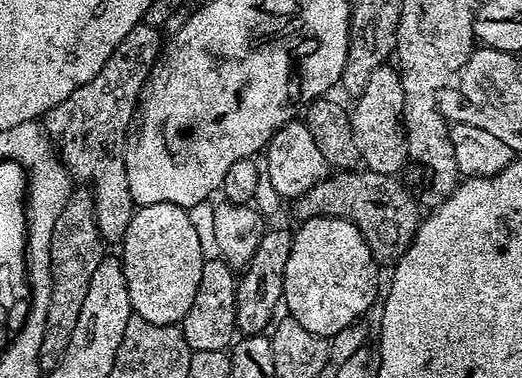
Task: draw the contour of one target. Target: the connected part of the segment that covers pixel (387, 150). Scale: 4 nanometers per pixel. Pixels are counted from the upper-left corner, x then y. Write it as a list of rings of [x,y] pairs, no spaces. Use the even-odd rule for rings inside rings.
[[[390,64],[377,67],[377,71],[373,71],[373,76],[369,78],[369,84],[365,87],[365,91],[361,91],[361,95],[354,98],[355,110],[352,108],[349,113],[353,127],[353,139],[359,152],[360,162],[370,172],[395,175],[398,174],[399,168],[404,168],[407,165],[407,133],[403,129],[404,103],[405,95],[401,87],[398,68],[392,67]]]

